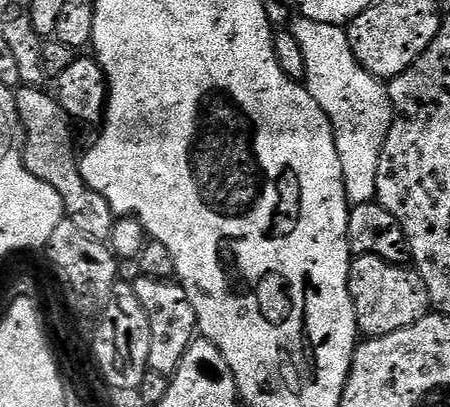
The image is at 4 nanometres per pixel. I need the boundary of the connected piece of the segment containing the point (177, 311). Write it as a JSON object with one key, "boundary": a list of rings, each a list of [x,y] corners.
{"boundary":[[[141,276],[132,286],[135,298],[139,298],[151,326],[149,370],[172,378],[175,370],[179,370],[179,362],[183,362],[183,354],[187,354],[187,350],[199,336],[195,306],[191,306],[187,290],[176,279],[156,280],[150,276]]]}

